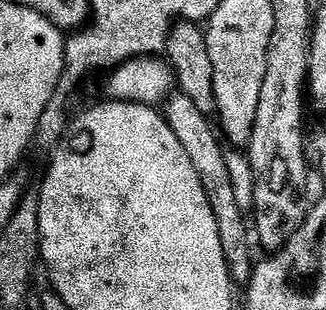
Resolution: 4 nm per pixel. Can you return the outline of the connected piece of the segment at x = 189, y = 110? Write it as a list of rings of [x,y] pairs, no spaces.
[[[179,90],[174,91],[169,99],[165,101],[163,115],[167,126],[171,126],[171,134],[175,134],[175,138],[179,138],[179,142],[183,145],[183,150],[187,150],[187,158],[191,158],[191,166],[195,166],[195,174],[199,174],[199,182],[203,182],[203,190],[207,194],[207,202],[211,202],[211,210],[215,214],[217,225],[219,226],[219,242],[223,242],[223,254],[229,267],[229,277],[233,280],[234,285],[248,285],[255,267],[253,252],[249,249],[251,228],[250,225],[249,228],[245,225],[245,220],[247,220],[246,213],[239,210],[239,201],[235,198],[231,174],[227,171],[226,149],[224,147],[221,148],[221,144],[223,145],[222,137],[219,135],[214,121],[210,117],[205,116],[203,110],[199,110],[199,106],[195,106],[195,102],[191,102],[191,98],[187,98],[187,94],[183,94]]]

